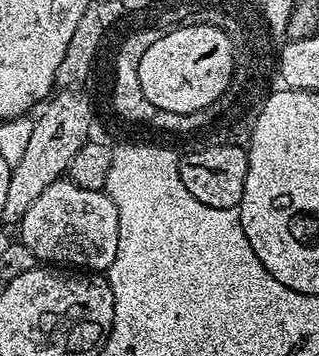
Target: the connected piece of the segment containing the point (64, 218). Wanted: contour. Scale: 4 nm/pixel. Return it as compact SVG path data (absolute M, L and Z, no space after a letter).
M60 178L54 180L39 195L37 202L33 202L29 210L25 210L25 218L19 221L17 231L18 239L25 246L29 246L29 250L33 250L36 261L46 262L51 266L70 266L72 269L86 270L91 274L103 274L113 266L113 258L117 258L119 207L110 200L106 191L85 190L69 178Z

